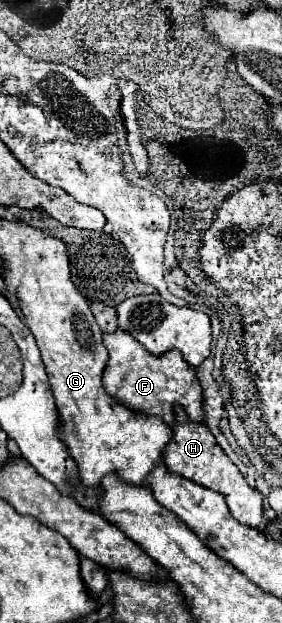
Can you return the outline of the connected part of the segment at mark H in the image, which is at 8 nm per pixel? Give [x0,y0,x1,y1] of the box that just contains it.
[162,406,262,528]

